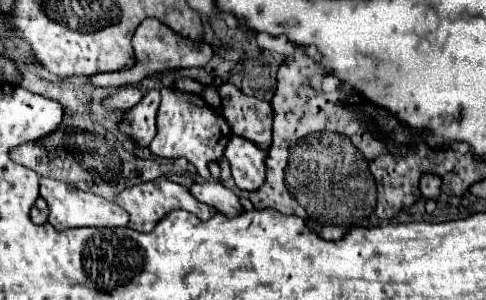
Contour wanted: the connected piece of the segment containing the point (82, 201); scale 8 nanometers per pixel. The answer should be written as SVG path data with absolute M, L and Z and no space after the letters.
M41 178L41 196L47 200L49 204L49 218L47 222L55 228L55 230L69 230L69 228L83 228L83 226L127 226L129 218L127 212L117 206L115 202L109 202L97 194L89 194L83 192L79 188L73 188L69 184L63 184L59 180L51 180L51 178Z

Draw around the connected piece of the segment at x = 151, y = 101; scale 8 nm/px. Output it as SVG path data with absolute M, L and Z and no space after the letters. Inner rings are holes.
M159 90L147 92L143 100L137 106L133 106L127 112L125 120L121 122L123 134L131 136L139 146L147 146L155 136L155 116L157 116L159 102L161 102Z

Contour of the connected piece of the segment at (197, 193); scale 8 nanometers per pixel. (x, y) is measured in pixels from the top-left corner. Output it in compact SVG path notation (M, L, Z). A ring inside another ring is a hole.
M221 182L195 184L195 186L191 186L191 194L199 202L215 208L217 212L221 212L225 216L237 216L237 214L243 212L243 208L239 204L239 198L229 188L225 188Z

